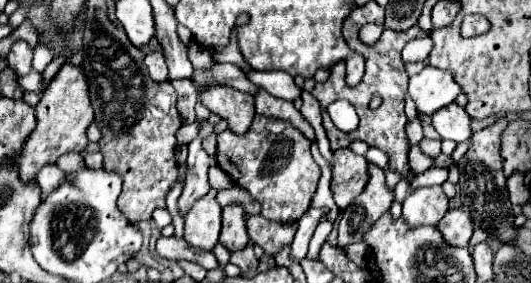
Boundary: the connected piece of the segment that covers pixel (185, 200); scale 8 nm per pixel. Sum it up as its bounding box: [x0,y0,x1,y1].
[178,120,216,214]

